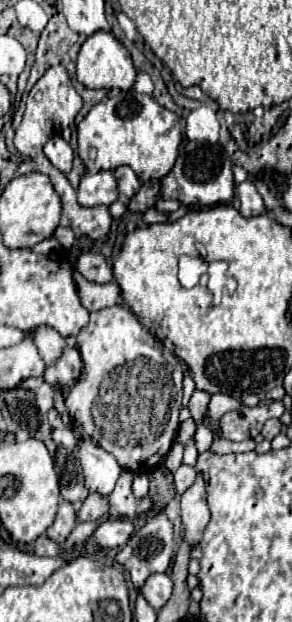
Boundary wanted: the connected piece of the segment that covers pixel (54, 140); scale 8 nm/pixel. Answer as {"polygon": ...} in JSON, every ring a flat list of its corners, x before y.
{"polygon":[[55,135,45,143,45,155,51,161,53,167,57,167,61,173,69,173,71,171,71,161,73,161,73,151,69,147,69,143]]}

